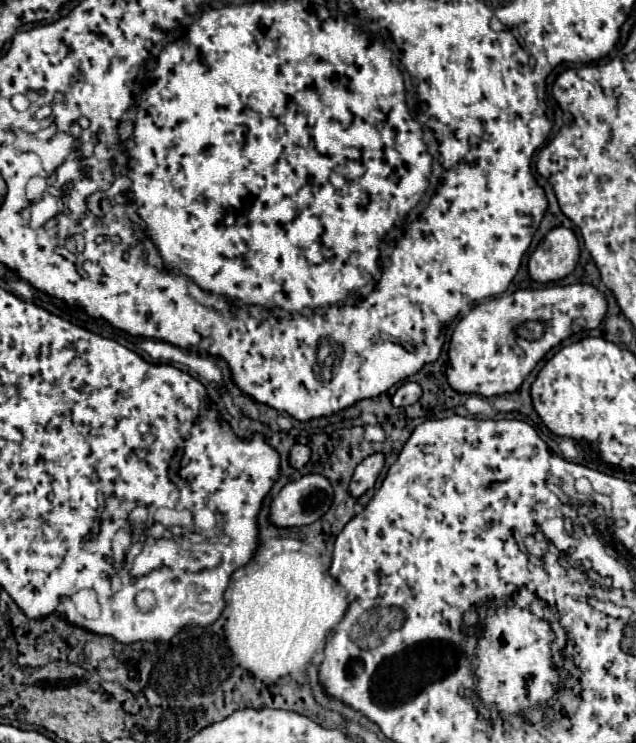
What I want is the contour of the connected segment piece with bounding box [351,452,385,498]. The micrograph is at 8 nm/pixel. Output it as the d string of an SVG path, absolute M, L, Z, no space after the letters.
M375 452L371 456L367 456L357 468L355 468L355 476L351 480L351 496L359 498L367 488L373 488L377 478L379 478L379 472L383 470L385 466L385 456Z

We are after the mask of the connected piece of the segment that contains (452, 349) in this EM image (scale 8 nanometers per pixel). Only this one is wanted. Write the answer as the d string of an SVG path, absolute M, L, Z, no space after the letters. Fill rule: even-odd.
M591 284L545 286L545 288L537 288L537 290L517 290L517 292L509 294L509 296L503 294L499 298L481 302L475 308L471 308L471 312L465 318L461 318L461 322L455 326L455 330L451 334L449 352L447 352L449 360L447 360L447 370L445 370L447 382L459 394L481 394L485 398L501 396L501 394L511 394L511 392L515 392L523 384L523 380L529 376L529 372L537 366L537 362L553 346L557 346L561 340L565 340L573 332L599 328L599 324L605 318L605 314L607 314L607 300ZM527 320L543 322L545 324L543 336L535 341L529 341L520 336L516 336L516 340L511 340L513 328L517 324L521 324L521 322L527 322Z

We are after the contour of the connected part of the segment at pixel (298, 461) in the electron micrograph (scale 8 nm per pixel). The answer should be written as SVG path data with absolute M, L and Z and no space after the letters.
M295 444L291 448L291 456L289 456L289 462L293 468L303 468L307 462L309 462L309 456L311 456L311 448L305 446L305 444Z

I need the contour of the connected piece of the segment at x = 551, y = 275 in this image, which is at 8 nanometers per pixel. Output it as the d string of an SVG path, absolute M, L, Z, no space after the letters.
M553 228L529 256L529 276L549 284L569 276L579 260L579 242L569 228Z

